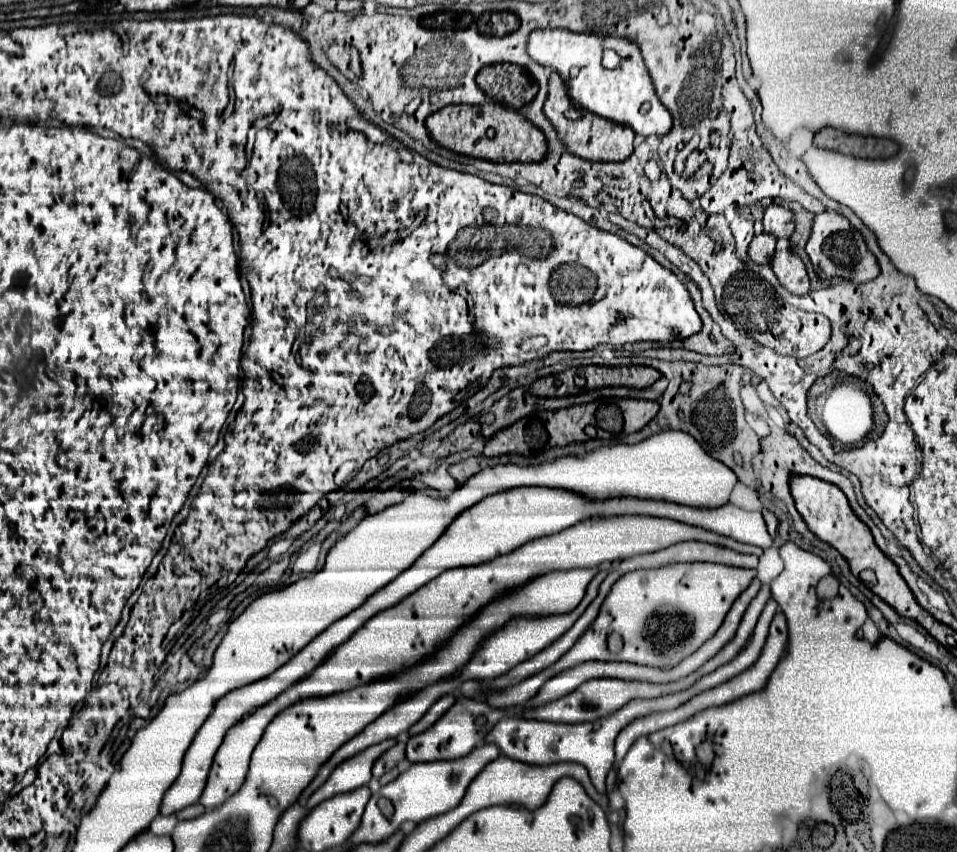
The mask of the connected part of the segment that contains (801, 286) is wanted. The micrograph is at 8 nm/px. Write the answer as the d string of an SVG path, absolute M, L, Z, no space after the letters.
M775 251L771 259L771 269L781 281L783 287L787 287L795 295L805 295L809 291L809 277L805 271L805 265L801 257L797 257L791 251Z

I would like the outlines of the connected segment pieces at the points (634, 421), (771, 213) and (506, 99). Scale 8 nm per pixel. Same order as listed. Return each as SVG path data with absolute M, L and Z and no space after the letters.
M621 399L621 411L625 417L625 435L635 433L655 417L659 411L659 405L653 401L637 401L637 399Z
M769 205L763 217L763 227L765 233L775 235L777 239L789 239L795 229L793 213L781 205Z
M493 63L483 67L477 73L475 83L485 93L485 101L495 101L521 113L527 113L527 109L531 109L531 101L535 101L535 93L545 89L549 93L549 75L533 75L529 69L511 63Z

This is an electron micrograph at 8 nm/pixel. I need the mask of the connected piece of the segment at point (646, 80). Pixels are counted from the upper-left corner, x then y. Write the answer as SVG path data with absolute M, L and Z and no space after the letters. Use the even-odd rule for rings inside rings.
M539 29L539 31L533 31L529 35L527 51L537 63L553 67L553 69L557 69L557 73L563 75L563 79L565 79L565 83L569 87L571 99L581 109L587 109L587 111L591 111L591 113L595 113L599 117L611 119L615 123L629 125L637 135L643 135L643 137L669 133L669 129L673 125L671 113L659 101L659 97L655 93L655 87L653 87L653 81L651 81L651 75L649 75L649 71L647 71L647 67L643 63L641 51L633 41L623 39L623 37L613 37L613 35L609 37L609 35L593 35L593 33L573 33L573 31L567 31L567 29ZM607 47L613 49L621 57L621 63L615 69L603 69L601 67L601 57L603 57L603 51Z

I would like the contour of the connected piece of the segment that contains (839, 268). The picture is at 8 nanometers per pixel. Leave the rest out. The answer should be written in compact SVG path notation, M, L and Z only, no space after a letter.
M825 211L825 213L815 215L813 233L807 243L807 255L809 255L815 271L823 279L843 277L853 283L867 283L879 275L879 263L877 263L875 255L867 249L863 237L853 235L851 223L833 211Z

